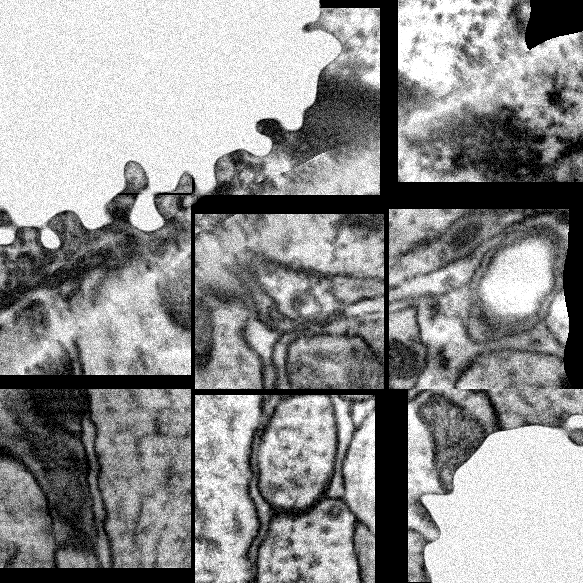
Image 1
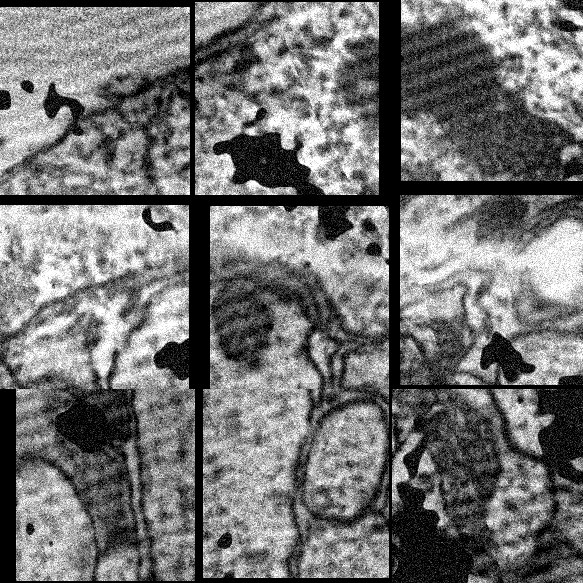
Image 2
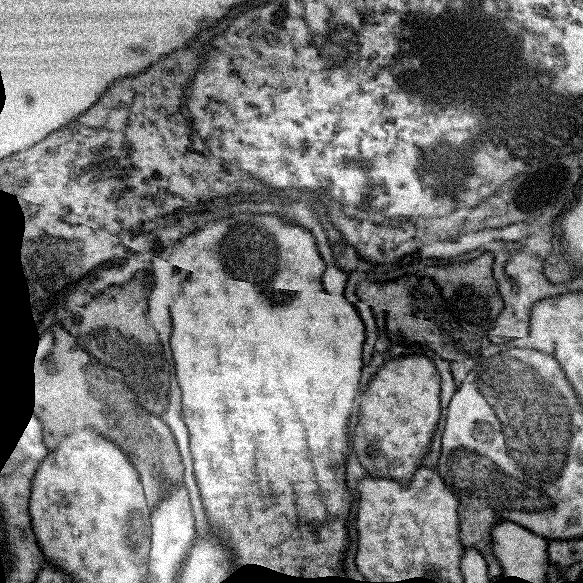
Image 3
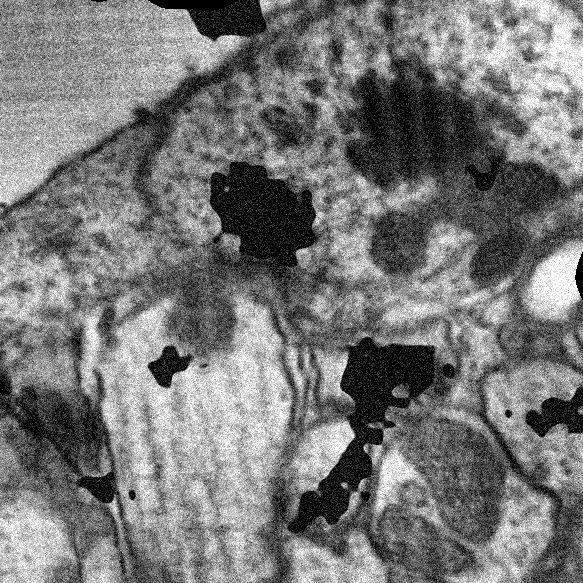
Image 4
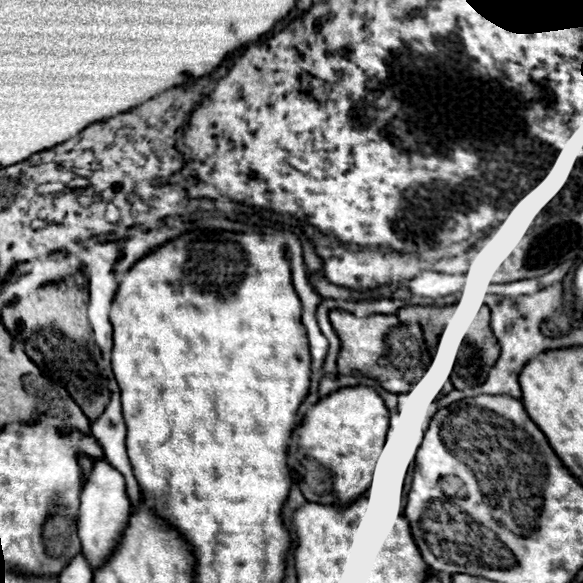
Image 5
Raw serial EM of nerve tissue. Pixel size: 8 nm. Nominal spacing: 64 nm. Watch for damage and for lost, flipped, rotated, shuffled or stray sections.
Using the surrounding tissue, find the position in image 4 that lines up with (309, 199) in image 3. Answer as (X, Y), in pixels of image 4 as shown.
(264, 273)

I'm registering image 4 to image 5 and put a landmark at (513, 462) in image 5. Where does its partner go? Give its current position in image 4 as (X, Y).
(467, 464)

